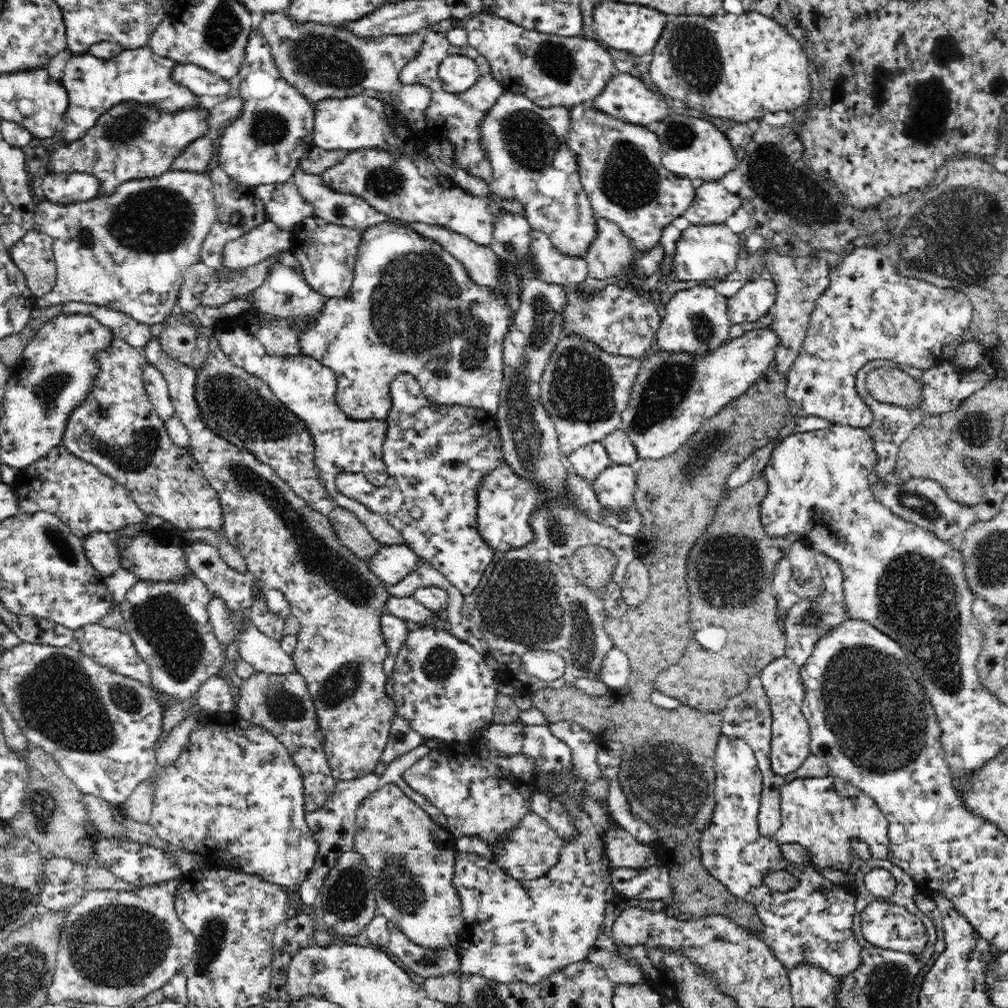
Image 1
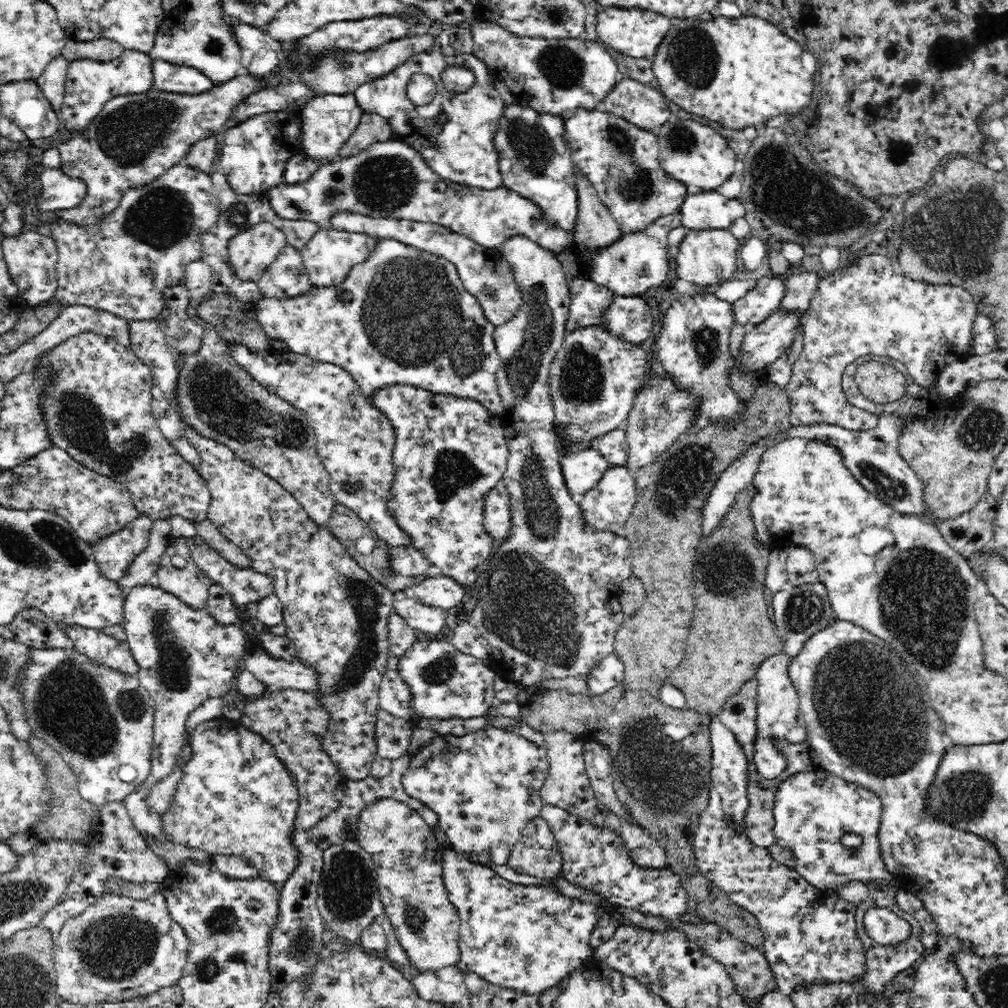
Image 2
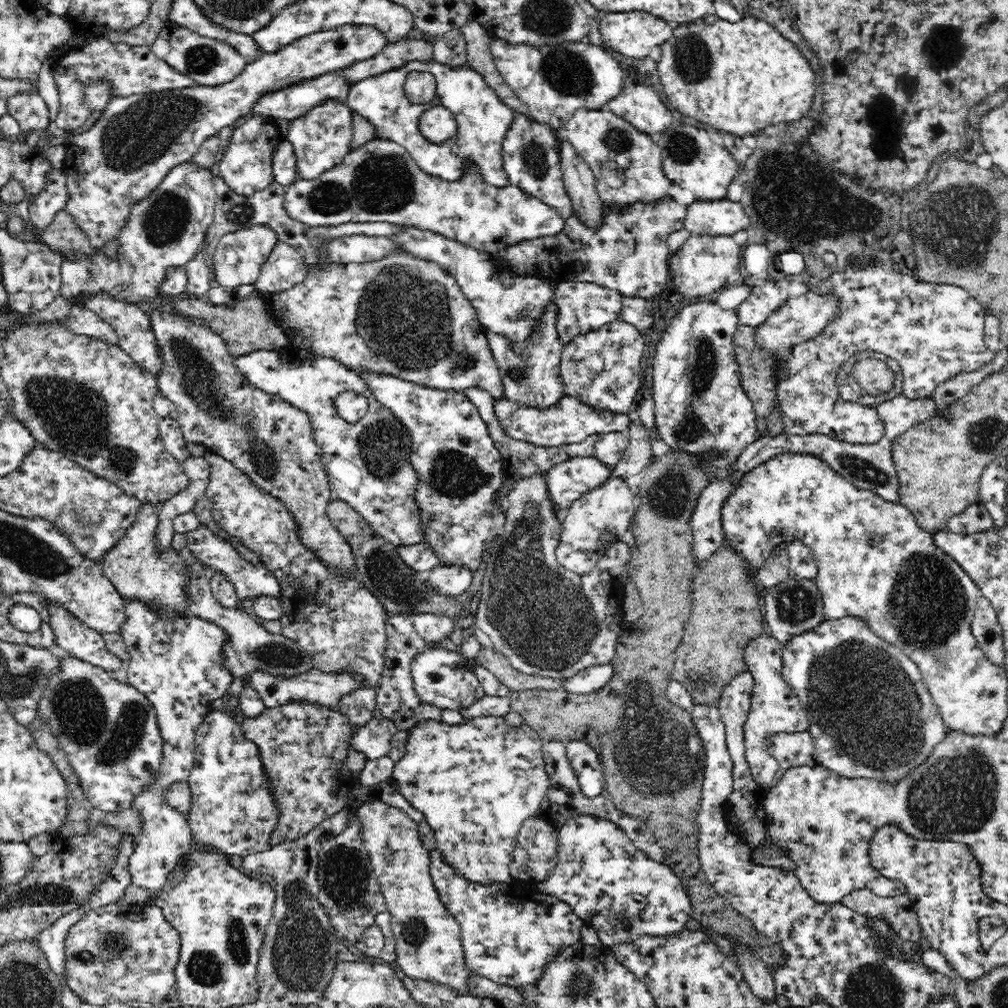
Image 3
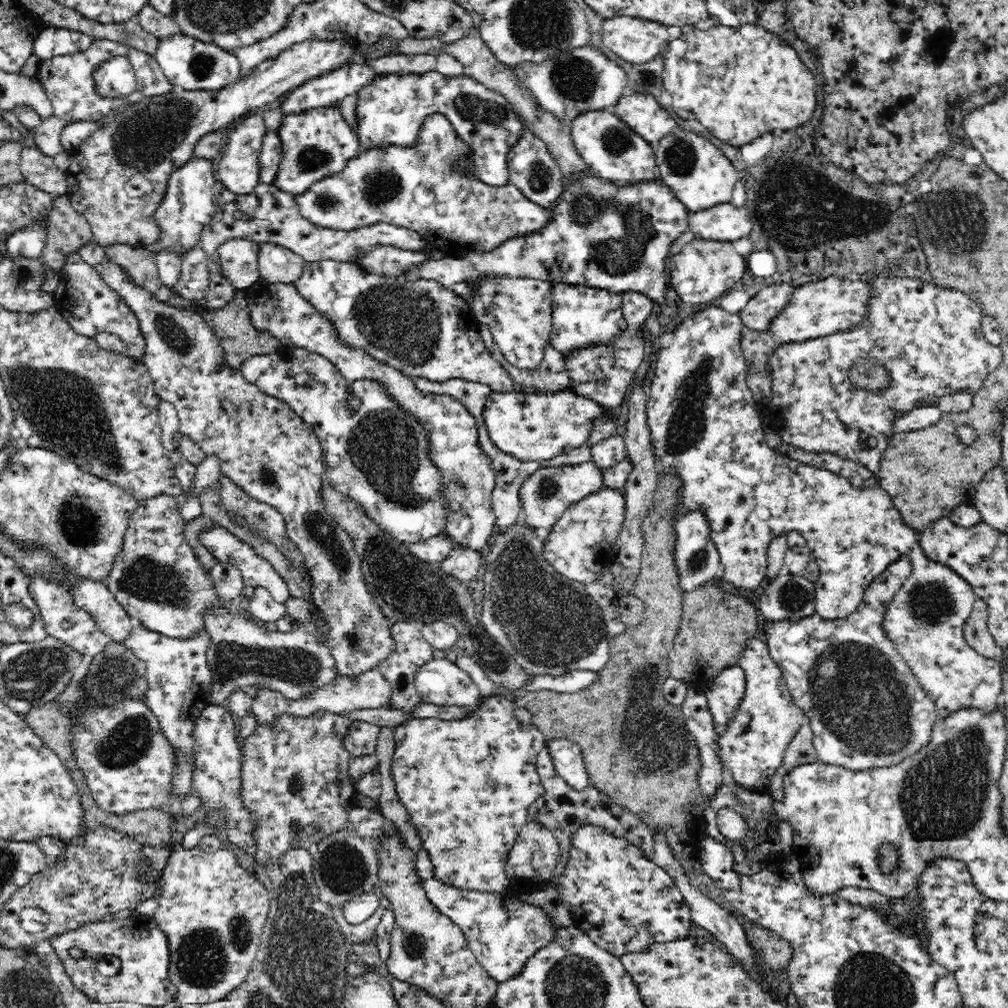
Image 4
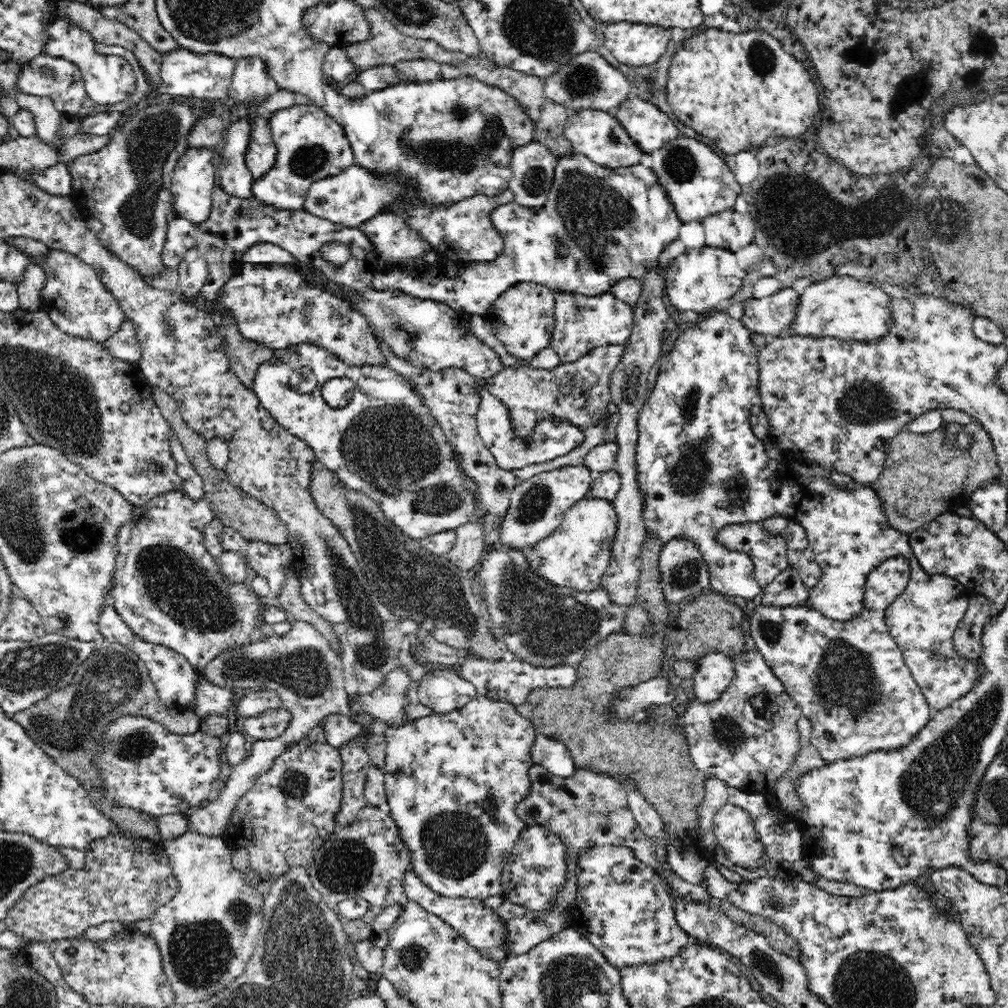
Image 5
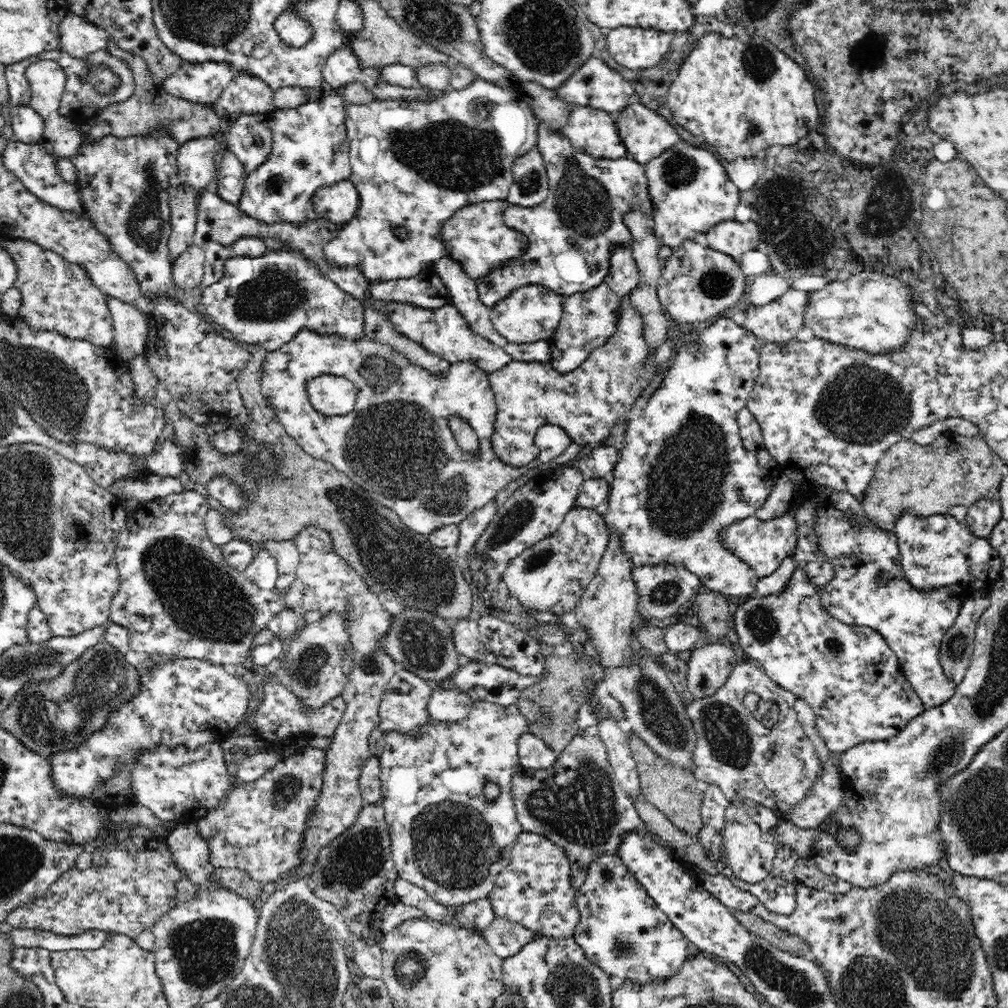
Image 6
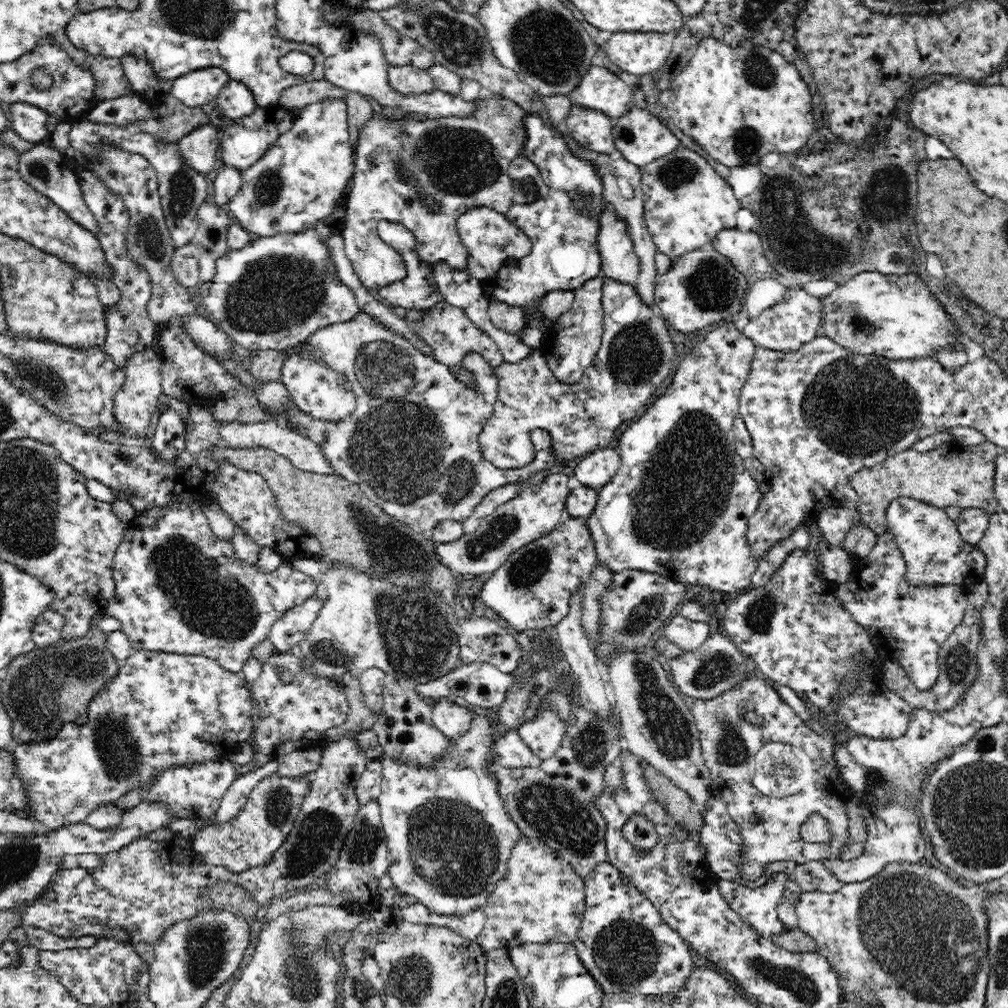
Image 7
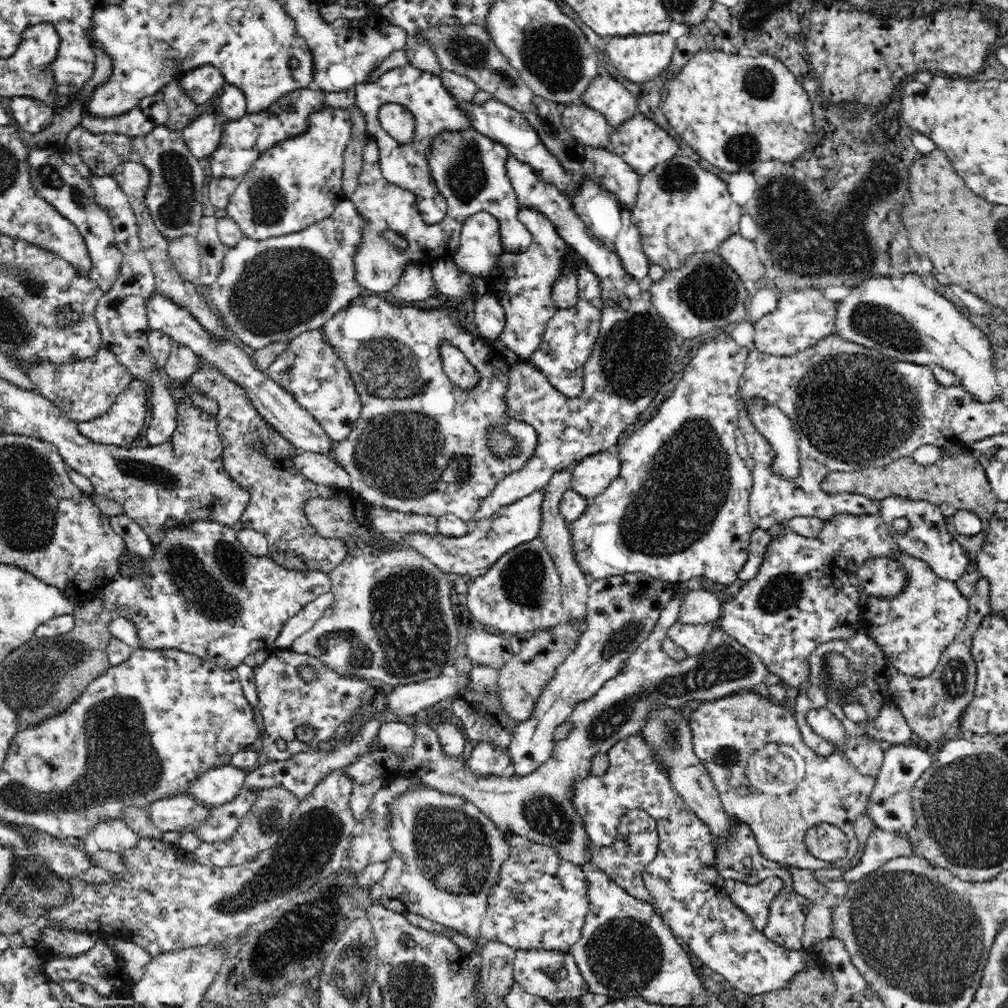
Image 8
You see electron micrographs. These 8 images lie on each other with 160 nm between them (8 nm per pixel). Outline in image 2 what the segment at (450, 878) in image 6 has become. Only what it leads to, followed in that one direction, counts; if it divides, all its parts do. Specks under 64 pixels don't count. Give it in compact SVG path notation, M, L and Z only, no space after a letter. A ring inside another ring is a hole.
M486 724L484 730L474 732L474 734L466 734L466 736L441 735L440 738L434 738L430 744L425 745L418 749L412 755L410 760L410 769L404 772L402 784L405 792L429 808L432 808L439 816L440 827L439 829L447 837L449 848L464 851L471 861L475 864L483 864L483 866L505 866L509 860L510 852L514 845L518 842L523 829L534 819L540 816L541 808L544 806L543 798L540 795L540 789L544 782L549 767L549 756L547 755L546 748L538 748L534 744L518 738L513 734L509 734L506 728L496 728Z

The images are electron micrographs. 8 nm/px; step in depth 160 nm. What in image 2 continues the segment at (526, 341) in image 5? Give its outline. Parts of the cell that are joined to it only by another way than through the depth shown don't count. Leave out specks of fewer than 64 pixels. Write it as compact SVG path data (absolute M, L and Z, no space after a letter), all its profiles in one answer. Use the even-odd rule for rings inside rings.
M336 211L328 217L327 221L338 230L359 232L376 238L394 237L406 244L452 261L458 269L459 277L466 290L478 297L487 320L496 327L510 321L518 312L519 305L522 304L522 293L514 282L509 264L503 259L498 259L495 251L484 248L466 235L454 232L442 224L390 217L374 218L356 211Z

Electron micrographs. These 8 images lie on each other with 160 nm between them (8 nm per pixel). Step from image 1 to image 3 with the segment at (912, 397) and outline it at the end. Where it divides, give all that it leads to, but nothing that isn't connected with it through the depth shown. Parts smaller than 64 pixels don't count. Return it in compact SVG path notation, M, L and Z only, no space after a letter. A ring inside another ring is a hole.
M876 358L856 361L852 375L864 392L870 396L886 395L896 387L894 370Z

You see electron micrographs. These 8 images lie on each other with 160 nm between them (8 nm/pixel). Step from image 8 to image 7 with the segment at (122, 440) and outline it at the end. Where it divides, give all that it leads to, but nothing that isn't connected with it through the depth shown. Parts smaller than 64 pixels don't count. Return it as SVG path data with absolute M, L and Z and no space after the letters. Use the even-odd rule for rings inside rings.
M147 348L127 360L125 366L126 381L114 398L114 419L117 420L117 435L128 438L146 438L150 418L158 408L158 396L163 393L161 360L157 354Z

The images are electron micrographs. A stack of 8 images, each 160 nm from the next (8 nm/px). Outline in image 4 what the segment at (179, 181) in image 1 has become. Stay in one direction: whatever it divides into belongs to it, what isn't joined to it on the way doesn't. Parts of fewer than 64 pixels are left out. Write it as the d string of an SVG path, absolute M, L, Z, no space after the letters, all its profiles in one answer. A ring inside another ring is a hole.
M196 156L170 175L166 192L151 214L151 220L159 230L155 241L146 247L152 257L158 256L158 252L173 252L174 255L183 256L200 246L204 225L212 220L217 209L213 192L216 181L211 161Z

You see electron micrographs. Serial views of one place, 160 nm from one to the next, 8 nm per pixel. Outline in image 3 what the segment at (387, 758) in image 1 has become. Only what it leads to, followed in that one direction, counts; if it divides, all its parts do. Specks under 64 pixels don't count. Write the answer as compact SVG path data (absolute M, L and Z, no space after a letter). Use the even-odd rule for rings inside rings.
M375 716L366 726L353 732L349 744L364 752L368 758L376 760L388 756L388 752L392 750L392 738L398 731L398 725L394 721L384 716Z

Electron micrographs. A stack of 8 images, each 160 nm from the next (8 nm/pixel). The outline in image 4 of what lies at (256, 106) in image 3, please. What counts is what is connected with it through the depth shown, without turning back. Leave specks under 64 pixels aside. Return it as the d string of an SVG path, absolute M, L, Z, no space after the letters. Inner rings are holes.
M349 64L340 67L328 74L312 77L310 80L303 82L294 90L280 98L279 108L284 117L305 114L314 108L331 108L338 106L346 96L350 94L361 93L363 86L369 83L375 72L368 65Z

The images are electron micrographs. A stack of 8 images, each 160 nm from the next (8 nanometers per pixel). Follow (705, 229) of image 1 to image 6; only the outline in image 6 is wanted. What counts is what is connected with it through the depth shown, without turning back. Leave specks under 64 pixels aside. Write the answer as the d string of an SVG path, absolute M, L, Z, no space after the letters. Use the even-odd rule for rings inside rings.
M687 240L663 262L657 297L663 311L675 322L682 326L698 324L700 328L733 309L748 288L749 280L733 256Z

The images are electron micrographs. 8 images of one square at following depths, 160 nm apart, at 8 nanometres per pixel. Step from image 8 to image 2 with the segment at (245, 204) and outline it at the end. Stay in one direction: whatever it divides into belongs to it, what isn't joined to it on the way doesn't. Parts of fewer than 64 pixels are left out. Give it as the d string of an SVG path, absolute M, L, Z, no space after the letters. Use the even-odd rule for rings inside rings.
M333 94L315 95L308 99L303 106L302 147L310 157L320 159L320 164L338 160L338 152L346 140L356 132L364 111L354 94L338 96Z

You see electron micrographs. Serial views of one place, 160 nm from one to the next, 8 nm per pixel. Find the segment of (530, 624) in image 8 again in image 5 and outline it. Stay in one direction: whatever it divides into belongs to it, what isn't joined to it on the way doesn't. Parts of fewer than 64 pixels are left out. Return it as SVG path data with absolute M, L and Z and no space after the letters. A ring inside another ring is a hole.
M589 496L579 500L570 507L564 520L550 536L524 551L530 568L539 577L545 577L550 584L560 588L594 592L600 587L604 570L608 568L617 522L617 512L614 511L611 501Z

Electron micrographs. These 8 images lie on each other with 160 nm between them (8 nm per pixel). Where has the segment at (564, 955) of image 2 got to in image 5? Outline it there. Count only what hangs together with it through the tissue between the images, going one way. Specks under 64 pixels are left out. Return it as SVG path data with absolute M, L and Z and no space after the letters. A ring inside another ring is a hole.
M412 869L405 873L403 886L404 900L414 901L421 905L426 912L440 917L450 924L462 938L464 938L479 954L487 959L495 960L496 963L504 963L506 956L507 931L497 911L488 909L484 900L474 897L447 897L434 892Z

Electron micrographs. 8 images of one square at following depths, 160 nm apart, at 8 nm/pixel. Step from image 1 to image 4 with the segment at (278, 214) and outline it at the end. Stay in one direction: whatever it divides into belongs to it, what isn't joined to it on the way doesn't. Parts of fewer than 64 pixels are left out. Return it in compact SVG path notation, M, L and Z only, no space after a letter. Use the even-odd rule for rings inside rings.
M440 113L430 114L420 126L418 146L404 148L388 143L364 149L346 163L342 172L325 176L304 192L295 194L295 207L300 216L322 228L349 231L383 222L410 228L453 256L490 252L505 240L538 232L550 224L554 209L536 204L514 185L495 187L484 183L476 173L465 168L465 160L470 156L473 156L472 147L458 135L450 119Z

